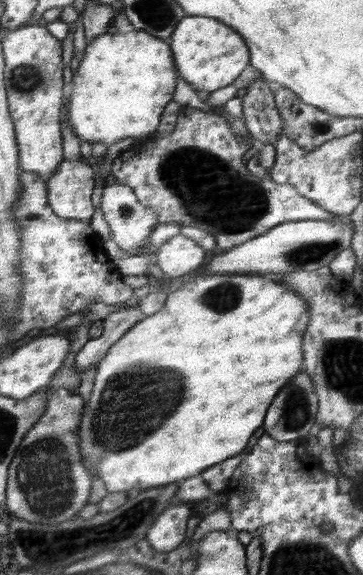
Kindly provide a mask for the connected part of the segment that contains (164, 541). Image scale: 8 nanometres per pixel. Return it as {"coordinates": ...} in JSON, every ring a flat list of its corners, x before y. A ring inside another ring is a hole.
{"coordinates":[[194,501,170,505,150,523,145,538,158,553,175,550,186,539,188,520,194,515]]}

